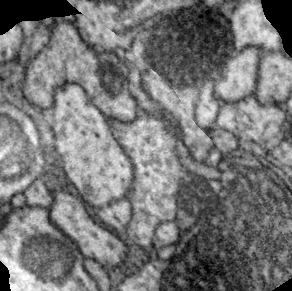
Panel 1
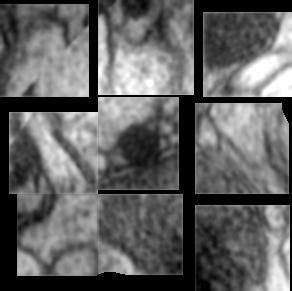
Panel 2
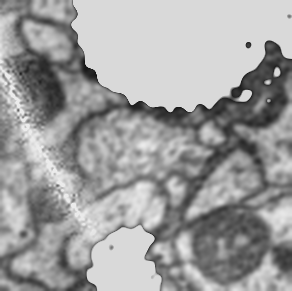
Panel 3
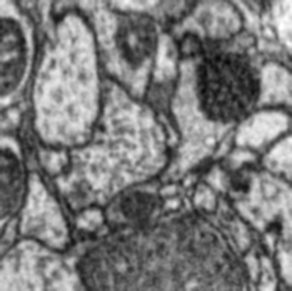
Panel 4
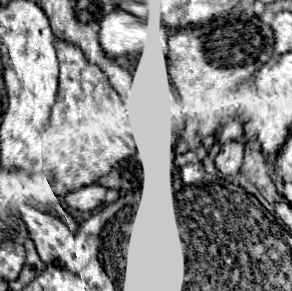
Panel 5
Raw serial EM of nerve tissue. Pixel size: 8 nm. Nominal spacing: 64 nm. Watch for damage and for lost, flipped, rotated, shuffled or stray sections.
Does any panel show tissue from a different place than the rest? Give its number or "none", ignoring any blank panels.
none

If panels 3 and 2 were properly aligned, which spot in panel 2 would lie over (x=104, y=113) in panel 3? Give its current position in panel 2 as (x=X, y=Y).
(x=180, y=85)

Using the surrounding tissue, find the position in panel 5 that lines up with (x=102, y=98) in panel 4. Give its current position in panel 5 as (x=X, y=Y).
(x=61, y=74)

